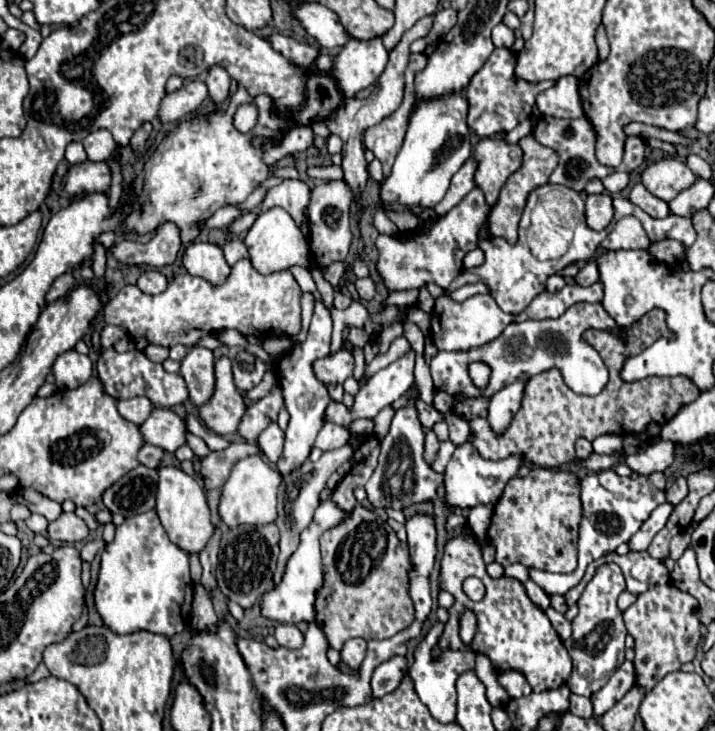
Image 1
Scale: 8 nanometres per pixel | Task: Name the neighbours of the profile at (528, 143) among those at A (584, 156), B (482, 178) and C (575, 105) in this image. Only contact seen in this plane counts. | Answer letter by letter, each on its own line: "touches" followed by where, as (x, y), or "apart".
A: touches (549, 148)
B: touches (511, 175)
C: apart

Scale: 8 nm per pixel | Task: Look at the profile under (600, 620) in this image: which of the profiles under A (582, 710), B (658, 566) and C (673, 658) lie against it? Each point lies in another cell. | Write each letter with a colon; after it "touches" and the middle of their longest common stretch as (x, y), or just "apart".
A: touches (580, 695)
B: touches (592, 578)
C: touches (624, 623)

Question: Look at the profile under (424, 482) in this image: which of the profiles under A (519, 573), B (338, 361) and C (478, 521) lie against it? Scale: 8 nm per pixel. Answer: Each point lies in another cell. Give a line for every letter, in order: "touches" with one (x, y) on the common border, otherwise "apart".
A: apart
B: apart
C: apart

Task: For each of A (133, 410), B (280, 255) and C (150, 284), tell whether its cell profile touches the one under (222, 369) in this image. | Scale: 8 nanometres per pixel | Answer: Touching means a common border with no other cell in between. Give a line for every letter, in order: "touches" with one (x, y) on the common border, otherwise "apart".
A: apart
B: apart
C: apart

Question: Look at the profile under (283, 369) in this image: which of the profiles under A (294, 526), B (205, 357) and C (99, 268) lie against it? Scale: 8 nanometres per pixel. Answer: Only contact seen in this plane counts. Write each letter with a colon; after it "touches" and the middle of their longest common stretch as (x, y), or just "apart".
A: touches (296, 468)
B: apart
C: apart

